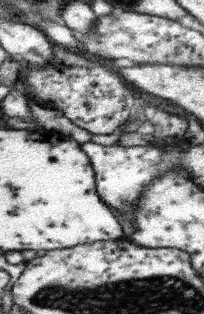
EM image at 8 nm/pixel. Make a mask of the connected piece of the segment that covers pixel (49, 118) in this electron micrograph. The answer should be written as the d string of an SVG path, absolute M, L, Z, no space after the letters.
M29 101L29 108L31 117L38 124L42 124L47 131L60 132L81 144L92 141L93 133L72 123L72 120L68 119L62 110L50 109L42 104L32 103L32 101Z

